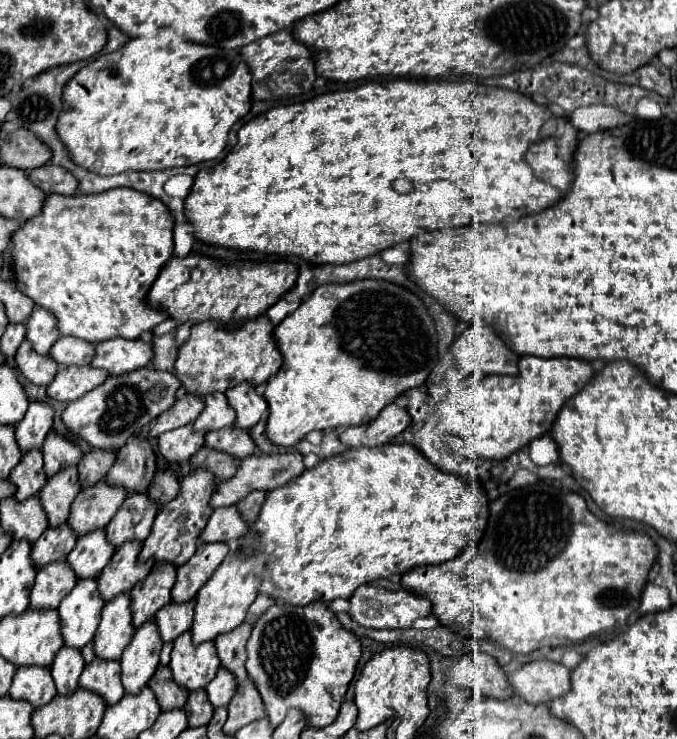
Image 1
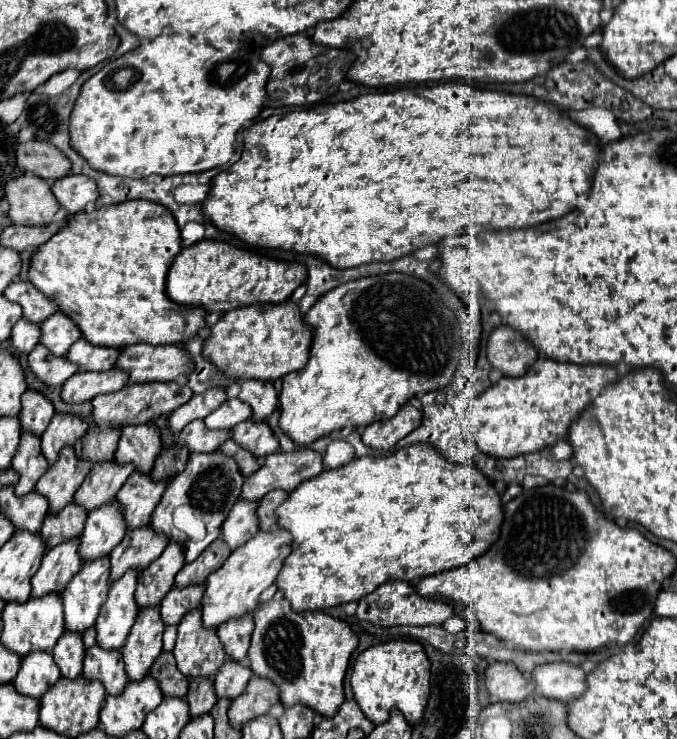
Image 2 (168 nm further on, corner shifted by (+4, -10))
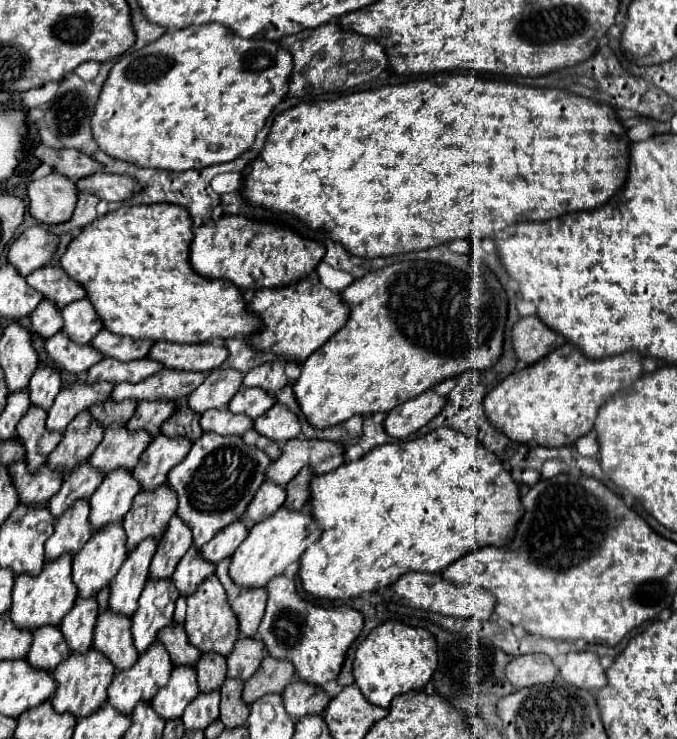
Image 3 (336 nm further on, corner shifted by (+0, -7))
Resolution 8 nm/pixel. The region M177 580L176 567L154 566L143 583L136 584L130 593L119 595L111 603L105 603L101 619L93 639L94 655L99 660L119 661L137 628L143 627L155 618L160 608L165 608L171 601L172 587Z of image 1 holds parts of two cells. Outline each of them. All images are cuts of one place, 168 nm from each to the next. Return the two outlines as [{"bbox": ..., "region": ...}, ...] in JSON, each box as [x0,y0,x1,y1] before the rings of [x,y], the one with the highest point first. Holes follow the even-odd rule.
[{"bbox":[129,566,177,629],"region":[[[154,566],[143,583],[129,593],[129,612],[134,629],[143,627],[155,618],[160,608],[171,601],[172,587],[177,580],[176,567]]]},{"bbox":[93,593,134,661],"region":[[[129,593],[105,603],[93,639],[94,655],[99,660],[119,661],[134,636],[132,614],[129,612]]]}]

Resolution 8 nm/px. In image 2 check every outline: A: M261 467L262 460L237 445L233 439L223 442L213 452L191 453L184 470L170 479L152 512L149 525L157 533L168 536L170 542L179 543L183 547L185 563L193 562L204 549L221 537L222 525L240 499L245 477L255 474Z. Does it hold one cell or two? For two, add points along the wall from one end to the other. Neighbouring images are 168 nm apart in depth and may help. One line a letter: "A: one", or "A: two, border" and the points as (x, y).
A: two, border (219, 449), (235, 460), (244, 477)

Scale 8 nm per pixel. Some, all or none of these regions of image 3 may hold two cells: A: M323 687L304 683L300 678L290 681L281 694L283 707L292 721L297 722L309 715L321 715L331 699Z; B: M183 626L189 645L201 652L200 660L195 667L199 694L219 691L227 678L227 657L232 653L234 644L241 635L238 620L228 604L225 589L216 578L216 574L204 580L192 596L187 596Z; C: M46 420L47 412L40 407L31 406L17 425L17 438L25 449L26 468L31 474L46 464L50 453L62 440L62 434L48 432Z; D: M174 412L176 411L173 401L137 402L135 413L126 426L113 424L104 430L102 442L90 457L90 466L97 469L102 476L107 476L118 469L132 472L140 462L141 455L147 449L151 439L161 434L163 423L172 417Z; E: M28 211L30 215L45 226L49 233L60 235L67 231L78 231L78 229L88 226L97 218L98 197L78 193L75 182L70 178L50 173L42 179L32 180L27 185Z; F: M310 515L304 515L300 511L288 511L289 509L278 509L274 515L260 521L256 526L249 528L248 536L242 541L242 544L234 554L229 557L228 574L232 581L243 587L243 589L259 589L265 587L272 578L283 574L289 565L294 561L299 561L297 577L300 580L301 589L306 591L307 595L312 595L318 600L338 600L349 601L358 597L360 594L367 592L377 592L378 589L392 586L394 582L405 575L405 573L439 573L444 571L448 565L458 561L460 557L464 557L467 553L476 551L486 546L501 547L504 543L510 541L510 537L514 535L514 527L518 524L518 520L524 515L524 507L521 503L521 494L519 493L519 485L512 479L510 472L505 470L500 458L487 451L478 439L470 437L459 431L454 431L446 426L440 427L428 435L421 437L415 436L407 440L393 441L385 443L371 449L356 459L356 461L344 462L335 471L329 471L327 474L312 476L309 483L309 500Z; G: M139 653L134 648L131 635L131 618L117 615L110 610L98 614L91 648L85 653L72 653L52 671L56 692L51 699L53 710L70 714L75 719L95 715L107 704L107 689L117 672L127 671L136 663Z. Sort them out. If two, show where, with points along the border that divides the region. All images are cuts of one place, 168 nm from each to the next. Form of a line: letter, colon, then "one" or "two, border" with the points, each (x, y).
A: one
B: two, border (201, 654), (212, 652), (222, 654), (226, 658)
C: one
D: two, border (124, 426), (132, 432), (142, 429), (152, 438)
E: two, border (78, 193), (71, 215), (61, 223), (49, 224), (46, 227)
F: two, border (313, 517), (320, 533), (316, 540), (299, 557), (299, 560)
G: two, border (91, 648), (98, 650), (112, 664), (116, 672)

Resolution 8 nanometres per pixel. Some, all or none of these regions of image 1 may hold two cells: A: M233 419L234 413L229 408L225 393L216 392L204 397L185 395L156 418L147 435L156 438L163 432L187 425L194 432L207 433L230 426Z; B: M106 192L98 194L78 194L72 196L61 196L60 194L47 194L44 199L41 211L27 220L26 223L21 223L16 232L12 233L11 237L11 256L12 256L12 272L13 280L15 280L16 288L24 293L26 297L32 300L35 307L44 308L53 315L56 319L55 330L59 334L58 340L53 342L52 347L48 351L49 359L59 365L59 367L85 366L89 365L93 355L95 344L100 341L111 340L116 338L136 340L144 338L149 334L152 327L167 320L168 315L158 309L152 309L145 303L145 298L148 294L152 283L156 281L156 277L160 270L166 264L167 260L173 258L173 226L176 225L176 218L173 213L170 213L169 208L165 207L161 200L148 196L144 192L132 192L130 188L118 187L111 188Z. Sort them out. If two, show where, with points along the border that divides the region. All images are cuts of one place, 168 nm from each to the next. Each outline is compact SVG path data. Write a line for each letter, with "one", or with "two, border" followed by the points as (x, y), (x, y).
A: two, border (203, 397), (202, 409), (190, 425)
B: two, border (59, 336), (73, 335), (76, 338), (85, 339), (93, 346)

